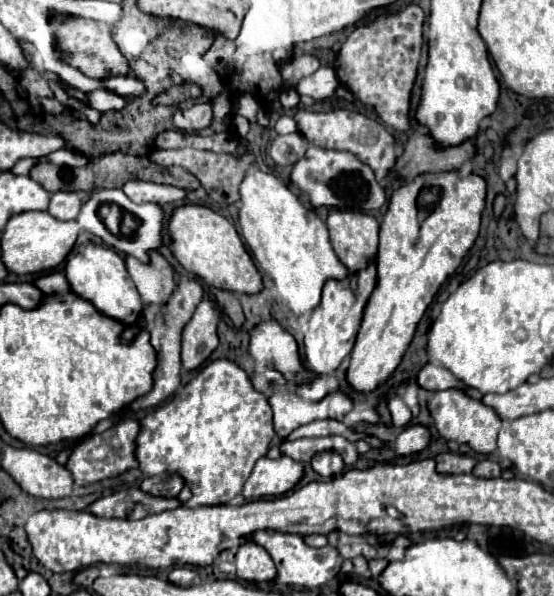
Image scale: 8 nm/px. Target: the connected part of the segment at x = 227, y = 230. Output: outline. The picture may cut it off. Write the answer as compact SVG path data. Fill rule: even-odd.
M189 203L173 207L169 219L169 249L185 271L197 275L211 287L233 293L259 293L263 289L261 275L245 251L235 225L209 207Z

